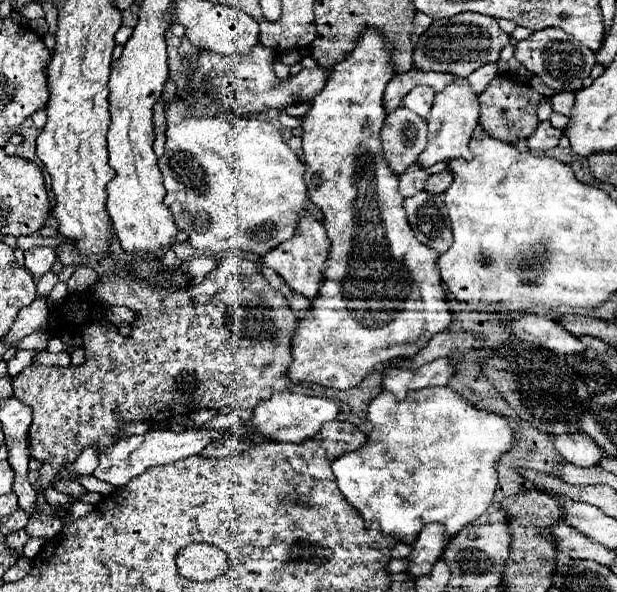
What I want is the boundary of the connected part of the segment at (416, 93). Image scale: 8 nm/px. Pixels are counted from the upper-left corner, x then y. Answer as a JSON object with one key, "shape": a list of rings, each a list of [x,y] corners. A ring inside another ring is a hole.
{"shape":[[[416,86],[412,88],[404,100],[402,100],[402,106],[410,108],[412,112],[416,112],[418,116],[426,118],[430,114],[430,108],[432,108],[432,100],[434,100],[434,88],[428,88],[428,86]]]}

